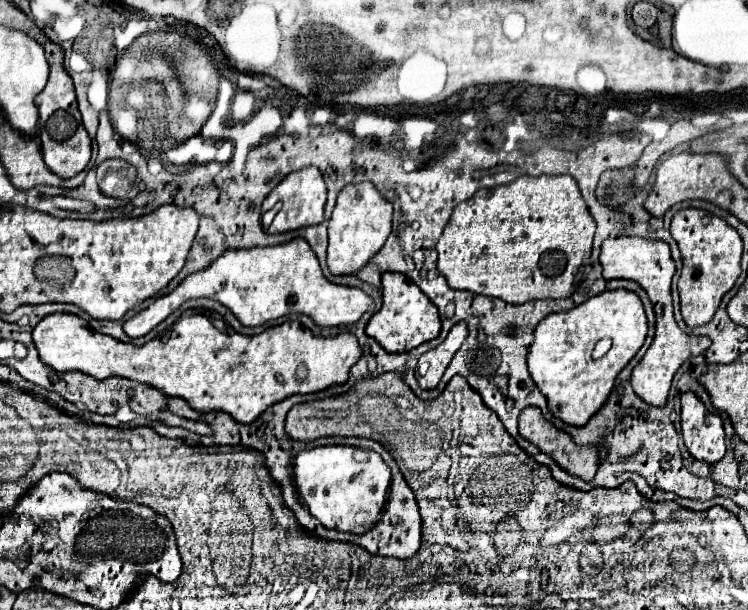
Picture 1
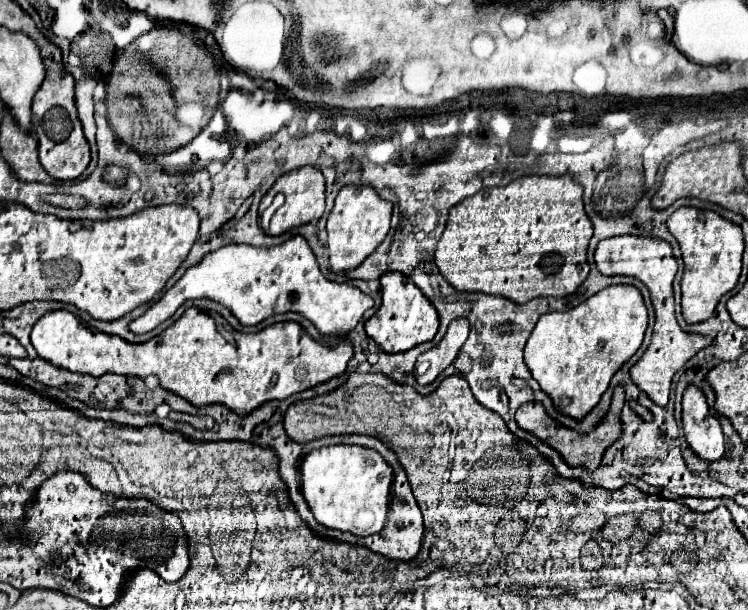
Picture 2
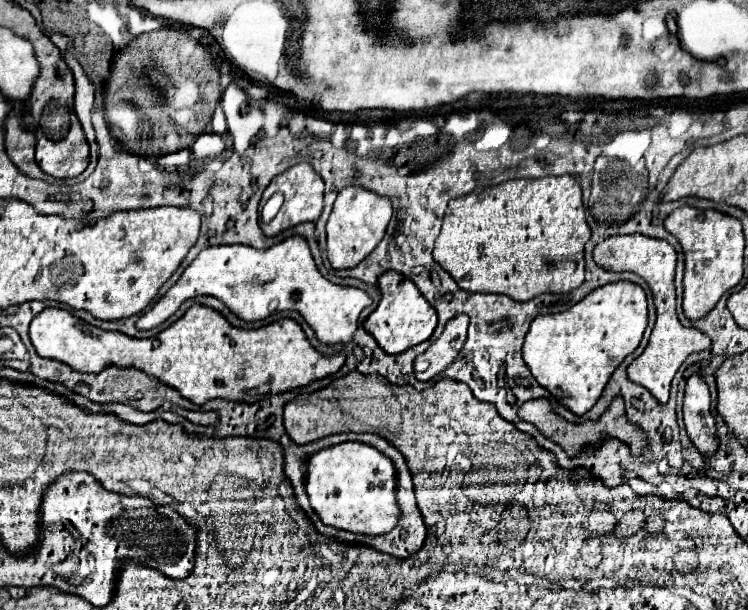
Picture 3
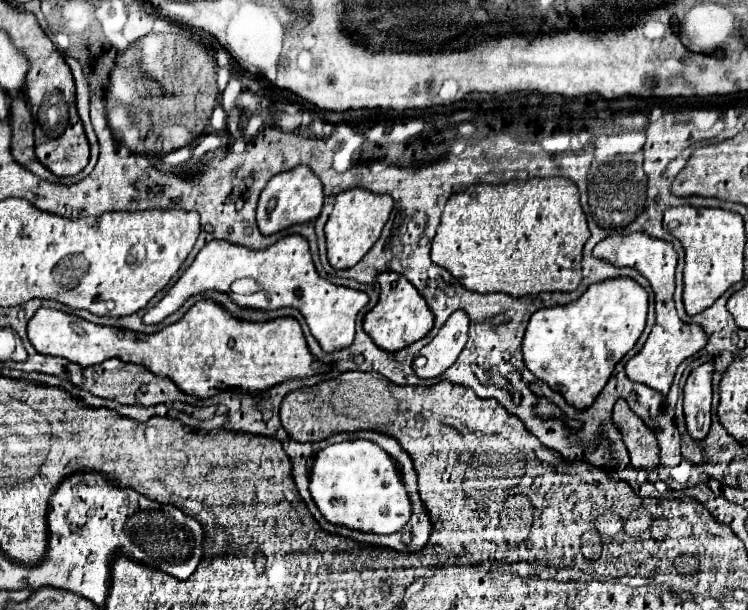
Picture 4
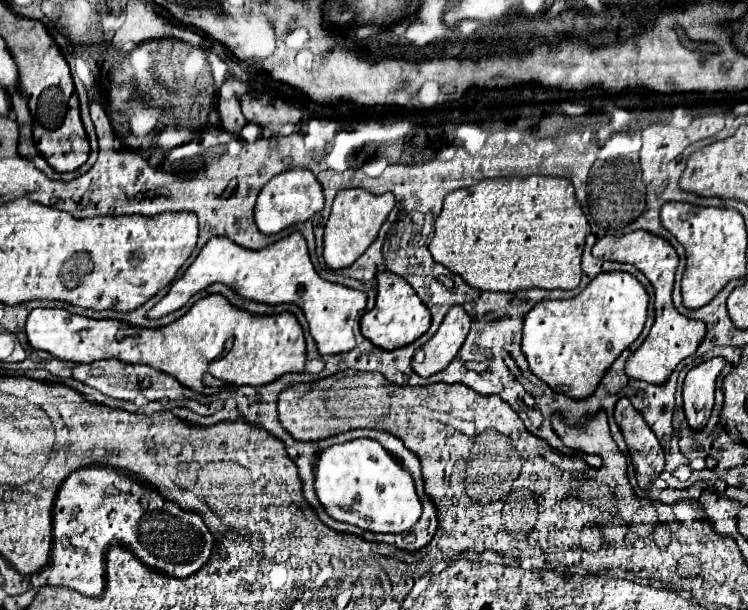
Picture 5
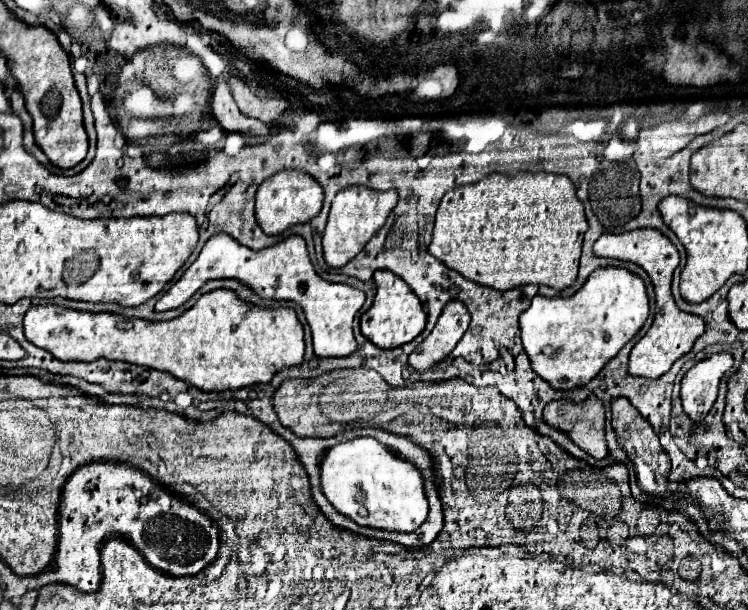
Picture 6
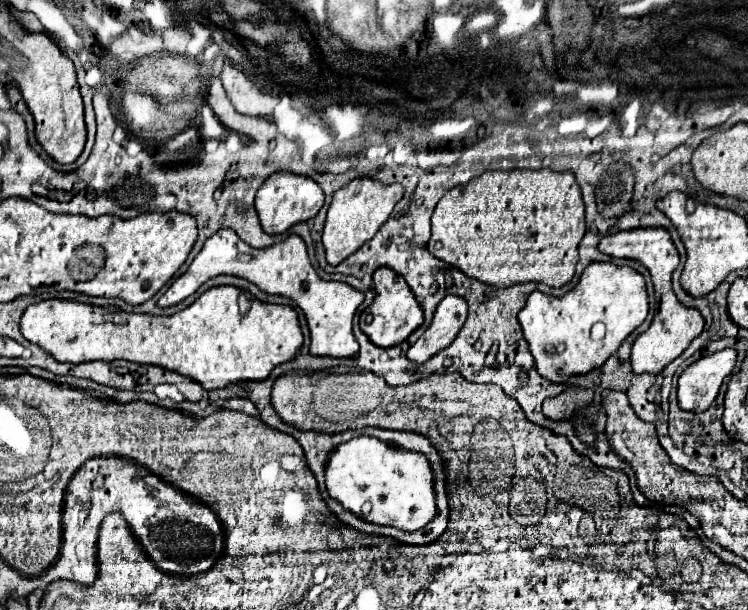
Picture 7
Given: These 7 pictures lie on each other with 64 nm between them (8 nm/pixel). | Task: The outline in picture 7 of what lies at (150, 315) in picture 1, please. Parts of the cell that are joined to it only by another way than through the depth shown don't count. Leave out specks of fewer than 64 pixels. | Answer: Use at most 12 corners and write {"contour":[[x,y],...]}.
{"contour":[[218,230],[160,296],[174,306],[218,274],[292,298],[310,354],[358,354],[364,294],[322,280],[292,234],[258,250]]}

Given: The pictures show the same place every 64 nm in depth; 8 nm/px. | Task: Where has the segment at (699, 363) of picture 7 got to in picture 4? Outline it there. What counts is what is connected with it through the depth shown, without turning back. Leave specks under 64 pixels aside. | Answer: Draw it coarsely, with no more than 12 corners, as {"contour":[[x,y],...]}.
{"contour":[[714,362],[694,368],[683,411],[692,438],[711,425]]}

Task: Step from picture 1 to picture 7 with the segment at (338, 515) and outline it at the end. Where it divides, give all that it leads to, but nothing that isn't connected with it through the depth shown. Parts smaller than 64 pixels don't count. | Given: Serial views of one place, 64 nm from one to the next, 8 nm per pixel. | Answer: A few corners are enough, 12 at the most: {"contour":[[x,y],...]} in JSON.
{"contour":[[366,434],[326,488],[352,514],[412,532],[436,516],[428,458]]}

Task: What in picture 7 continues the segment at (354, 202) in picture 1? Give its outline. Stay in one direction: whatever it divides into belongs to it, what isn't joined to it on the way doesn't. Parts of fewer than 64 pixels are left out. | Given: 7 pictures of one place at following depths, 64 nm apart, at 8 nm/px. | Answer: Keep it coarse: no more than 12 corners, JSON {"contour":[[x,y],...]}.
{"contour":[[354,178],[332,198],[322,230],[338,266],[388,220],[402,184]]}

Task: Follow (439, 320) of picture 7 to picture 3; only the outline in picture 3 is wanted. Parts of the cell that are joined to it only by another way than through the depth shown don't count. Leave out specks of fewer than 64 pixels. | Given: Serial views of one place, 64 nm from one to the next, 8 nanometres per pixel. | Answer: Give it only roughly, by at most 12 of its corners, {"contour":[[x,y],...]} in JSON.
{"contour":[[468,316],[448,320],[442,336],[420,356],[426,382],[442,374],[466,342]]}

